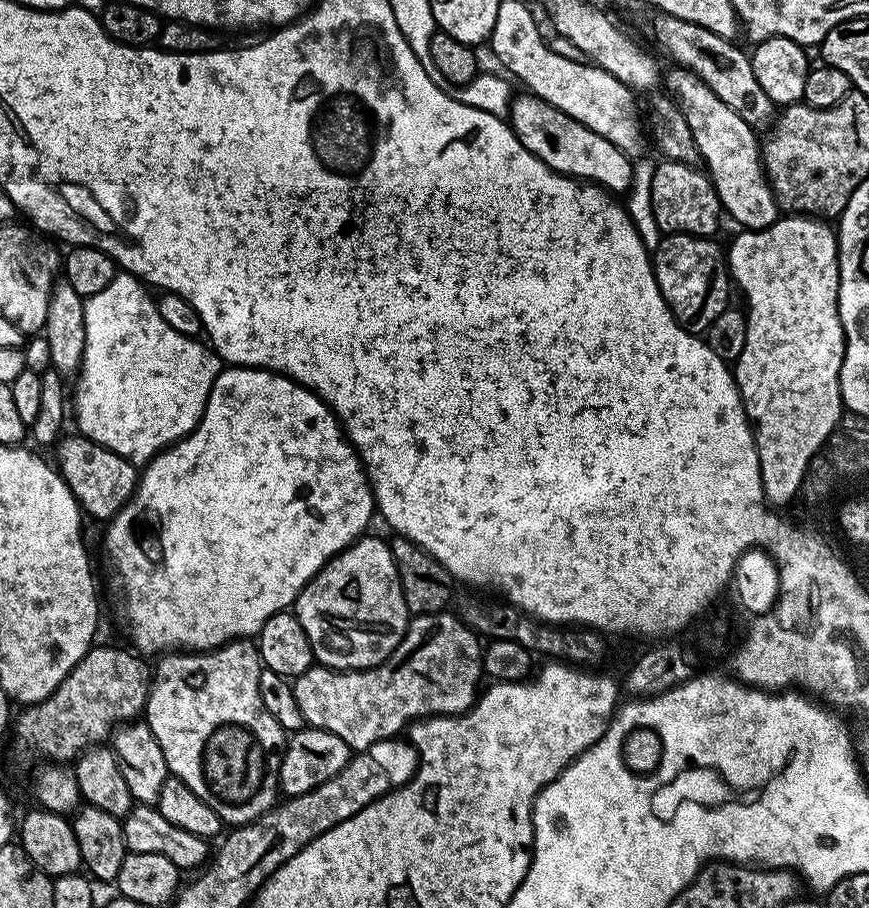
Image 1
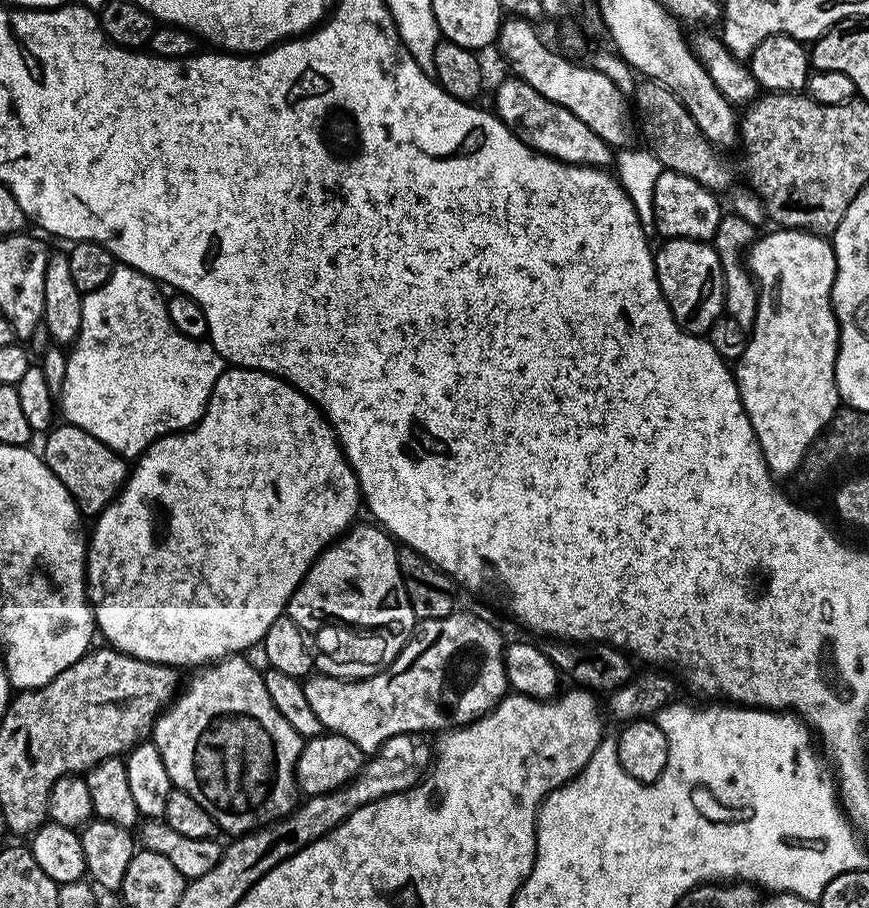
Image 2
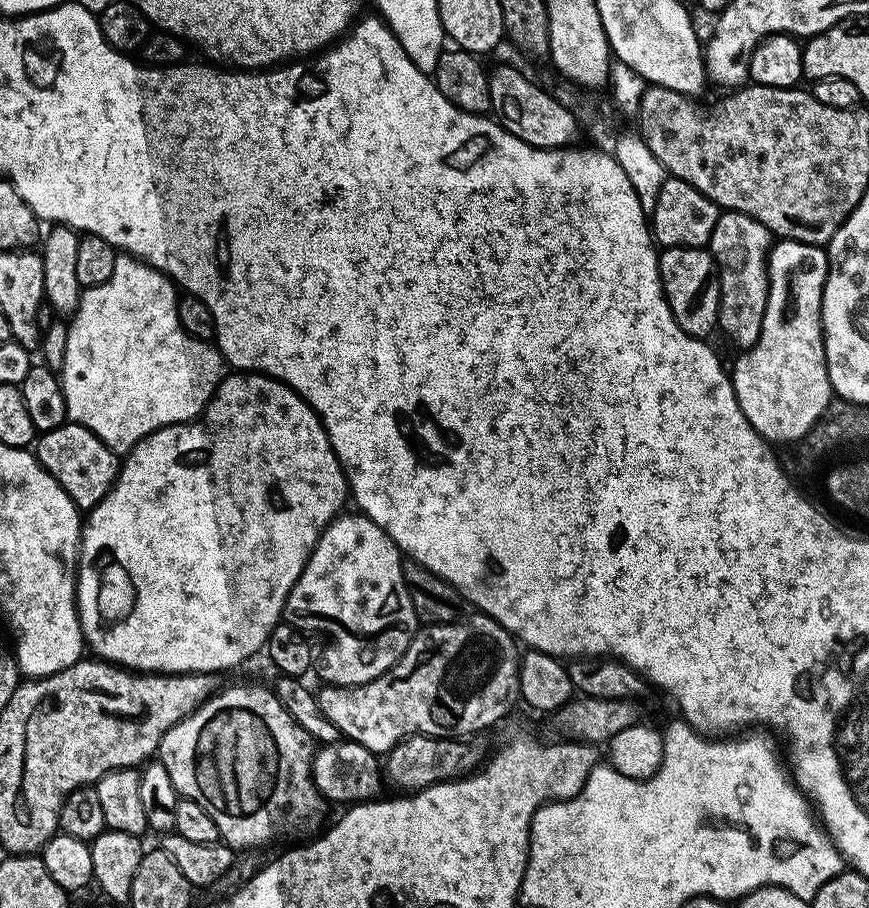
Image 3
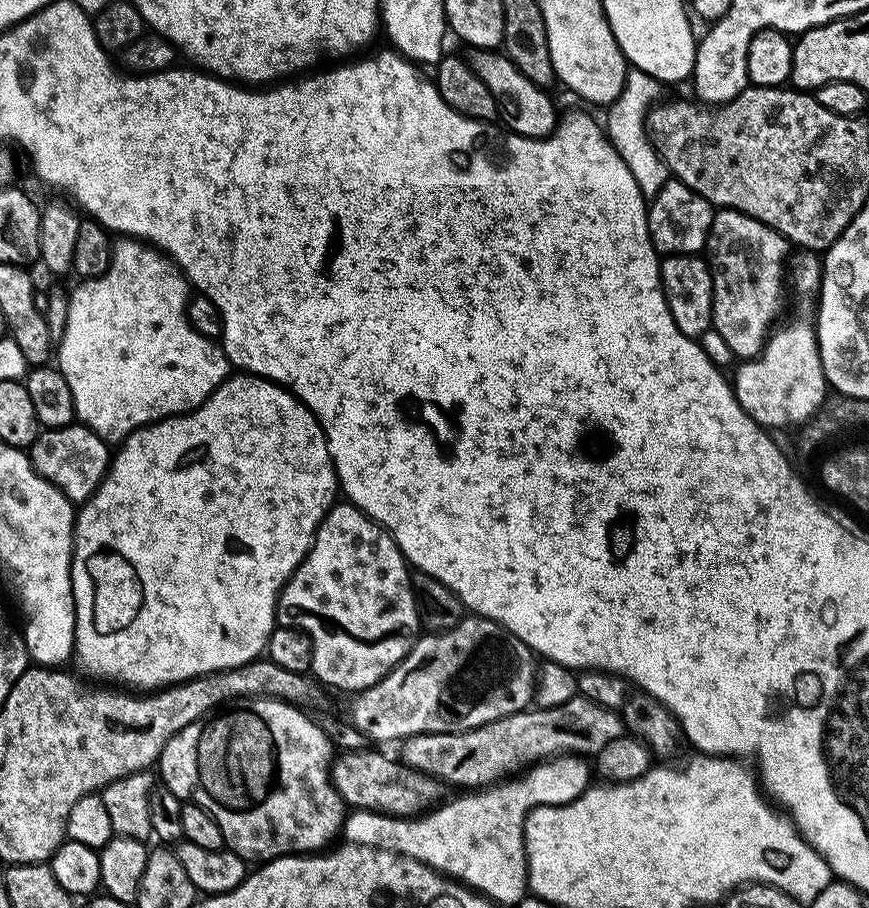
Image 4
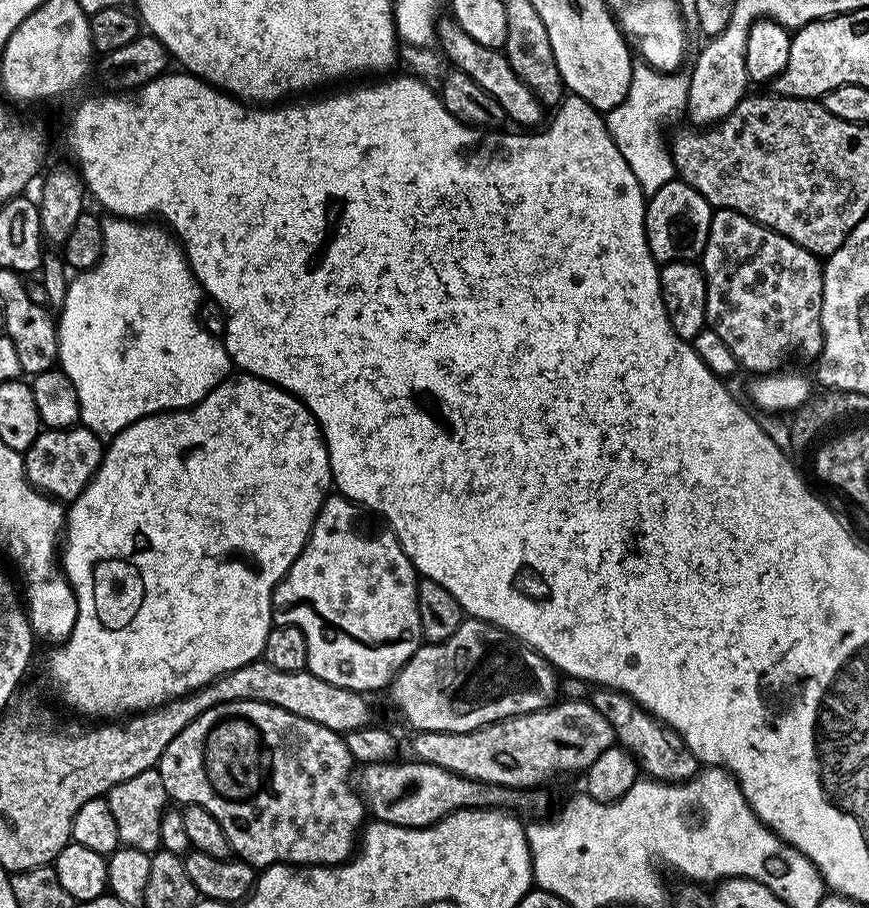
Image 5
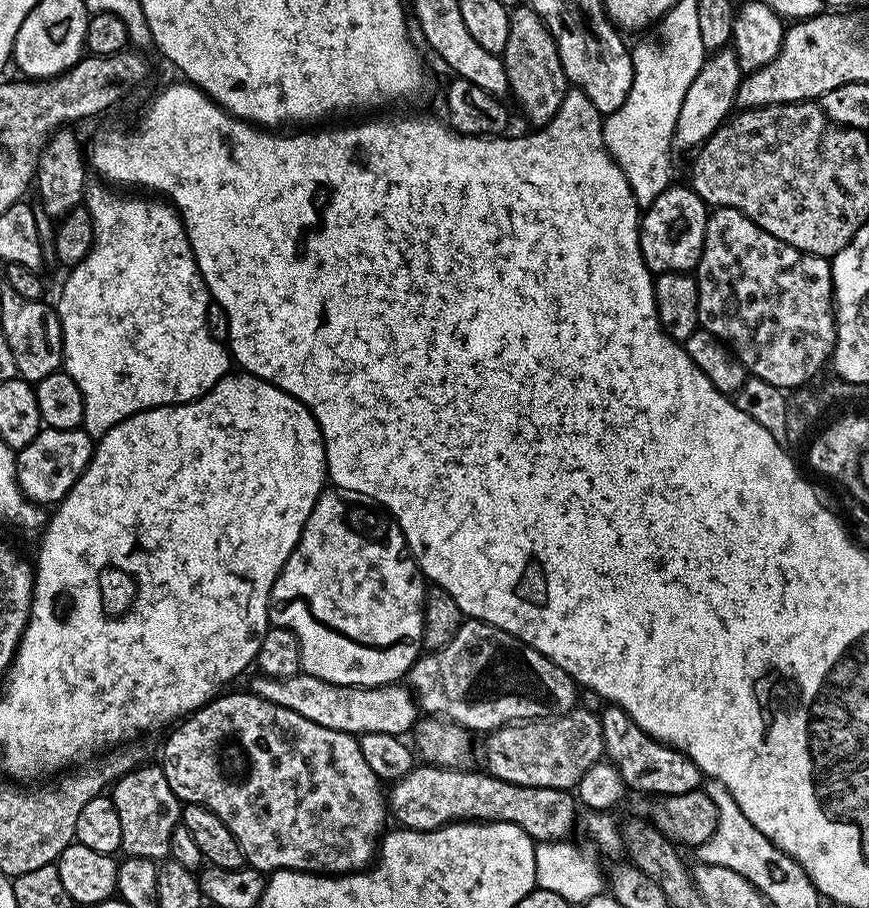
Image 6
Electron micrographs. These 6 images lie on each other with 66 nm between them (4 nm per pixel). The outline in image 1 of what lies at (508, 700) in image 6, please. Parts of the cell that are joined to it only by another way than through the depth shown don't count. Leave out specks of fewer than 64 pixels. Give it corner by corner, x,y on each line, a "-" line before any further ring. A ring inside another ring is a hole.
445,610
425,616
413,615
404,632
404,641
377,668
341,670
313,666
295,677
291,685
305,725
338,734
338,738
353,750
367,750
374,742
390,740
403,733
411,721
430,716
458,716
468,711
476,703
482,688
480,678
485,675
485,645
459,615
452,613
451,616
450,613

